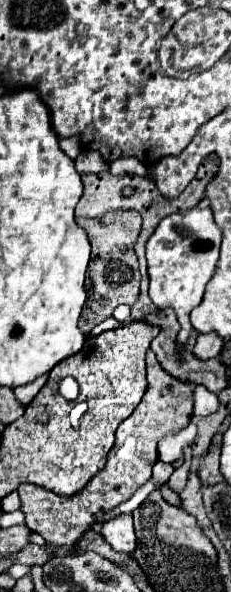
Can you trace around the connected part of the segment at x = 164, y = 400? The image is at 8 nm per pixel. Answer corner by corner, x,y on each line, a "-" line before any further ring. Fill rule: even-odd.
147,352
147,392
133,414
117,428
117,440
107,456
105,468
91,478
91,482
73,496
53,494
37,484
21,484
17,488
21,498
21,510
29,530
41,534
51,546
73,546
95,522
105,518
121,502
129,500
151,478
151,468
157,462
157,444
167,434
181,432
193,412
193,384
181,382
167,374
155,354

